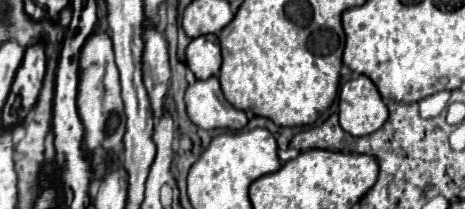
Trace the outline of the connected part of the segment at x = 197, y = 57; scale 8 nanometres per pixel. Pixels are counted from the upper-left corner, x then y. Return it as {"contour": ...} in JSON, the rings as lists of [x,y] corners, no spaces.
{"contour":[[[215,34],[193,38],[185,50],[185,64],[191,68],[197,80],[207,80],[219,74],[221,50]]]}

